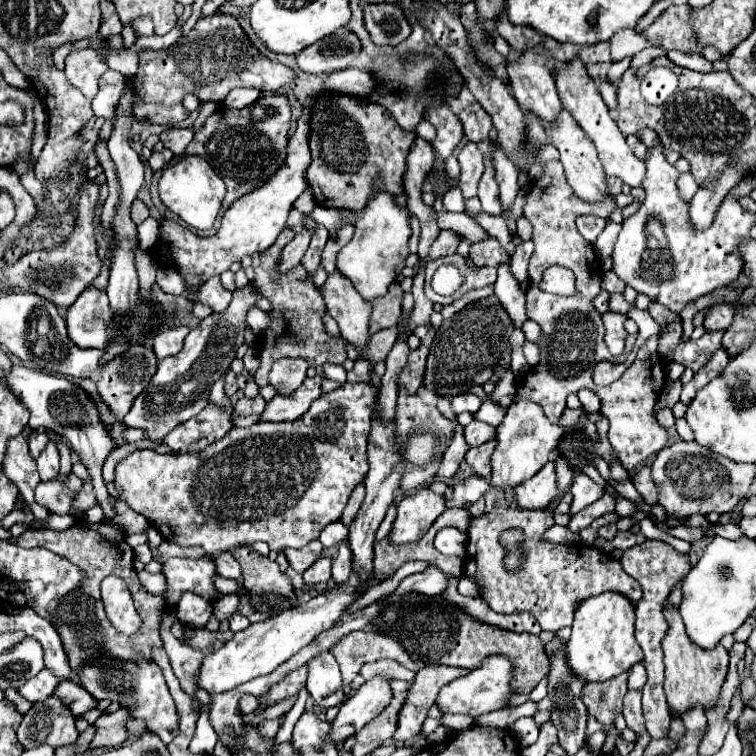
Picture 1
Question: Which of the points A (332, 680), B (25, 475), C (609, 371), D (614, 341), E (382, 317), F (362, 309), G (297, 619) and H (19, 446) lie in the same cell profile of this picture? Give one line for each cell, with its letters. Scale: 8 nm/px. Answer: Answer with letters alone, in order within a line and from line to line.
A
B H
C
D
E
F
G

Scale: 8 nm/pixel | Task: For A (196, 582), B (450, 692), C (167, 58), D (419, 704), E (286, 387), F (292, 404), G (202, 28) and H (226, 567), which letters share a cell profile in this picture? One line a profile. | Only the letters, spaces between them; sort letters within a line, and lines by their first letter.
A
B
C G
D
E
F
H

